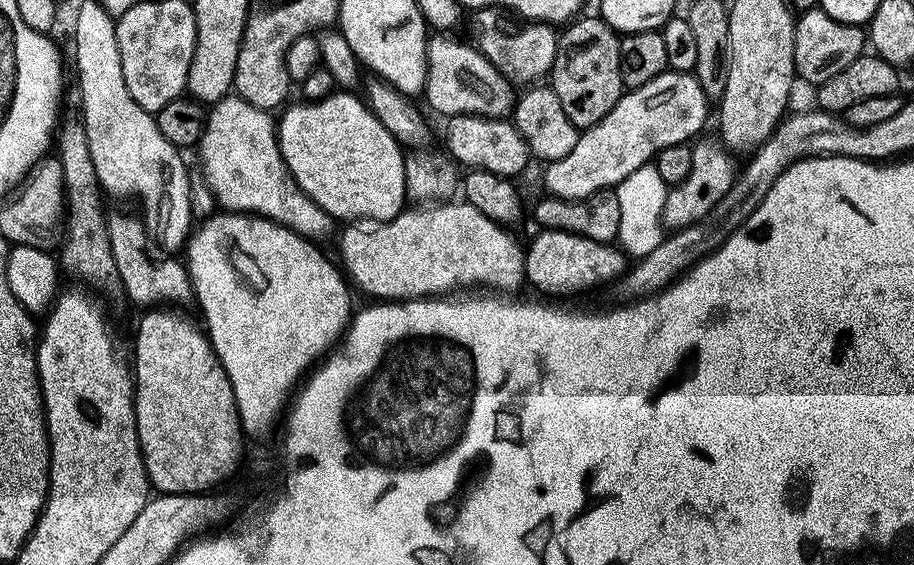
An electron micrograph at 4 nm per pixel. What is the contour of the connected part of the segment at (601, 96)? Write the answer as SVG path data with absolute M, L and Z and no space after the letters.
M598 14L581 15L559 33L550 86L554 94L558 94L566 118L570 118L576 128L583 130L602 122L624 95L622 70L618 67L619 45L620 36Z

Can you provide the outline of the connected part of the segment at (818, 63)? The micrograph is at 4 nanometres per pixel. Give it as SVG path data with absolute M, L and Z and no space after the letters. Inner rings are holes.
M818 6L808 8L795 17L794 30L794 66L796 75L809 86L826 82L826 78L834 78L834 74L846 70L854 58L858 58L866 48L866 32L859 24L847 24L830 18Z

